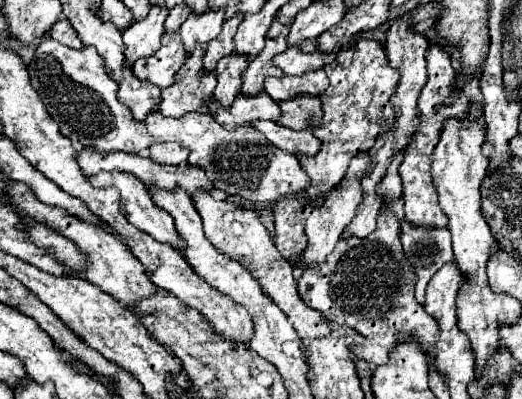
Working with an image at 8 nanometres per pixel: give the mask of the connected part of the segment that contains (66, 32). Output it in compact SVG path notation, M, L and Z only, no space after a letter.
M60 19L60 21L50 29L50 35L52 35L52 39L60 41L62 45L68 45L68 47L74 47L74 49L80 49L80 47L82 47L82 41L80 41L78 33L74 33L72 25L70 25L66 19Z

